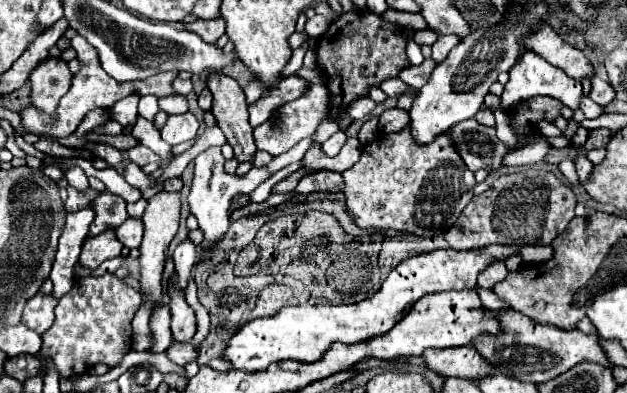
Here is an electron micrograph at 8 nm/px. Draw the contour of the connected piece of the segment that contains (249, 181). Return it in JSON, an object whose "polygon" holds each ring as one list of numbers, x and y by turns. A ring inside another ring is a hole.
{"polygon":[[329,119,322,122,315,133,310,137,302,139,293,146,289,151,274,157,273,160,264,167,253,166,245,177,237,177,236,174,227,175,223,171,223,155,221,155,221,147,209,147,207,151,199,153,195,159,195,177,193,177,193,185,191,185,191,195,189,195,189,205,191,205,191,213,195,215,195,219,199,221,199,229,203,231,203,243,197,247,197,257,199,261,205,261,205,257,209,257,209,253,213,253,213,249,217,249,217,243,221,241,221,237,225,237,225,233,229,231,229,201,235,193,251,193,257,185,267,180,277,171,288,166,291,163,300,161,311,143,316,142,323,144,330,136,340,129,338,122]]}

